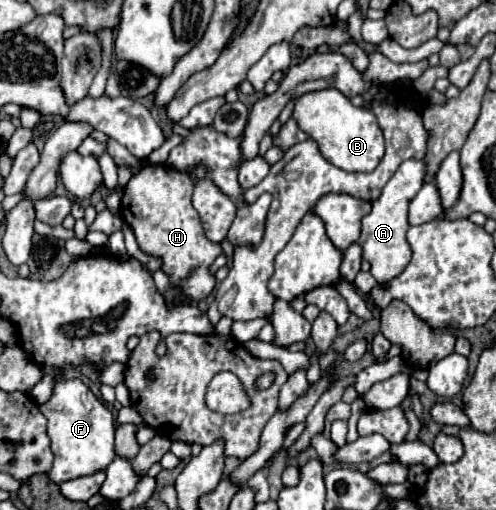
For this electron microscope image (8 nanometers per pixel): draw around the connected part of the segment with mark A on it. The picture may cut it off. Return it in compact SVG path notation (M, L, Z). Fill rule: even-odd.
M405 160L391 180L385 184L381 196L373 202L373 210L361 222L361 238L359 244L363 248L363 258L371 264L371 274L377 282L389 282L391 278L399 276L407 262L411 260L411 248L407 246L405 232L409 228L407 222L407 206L411 198L423 186L425 166L423 160Z

